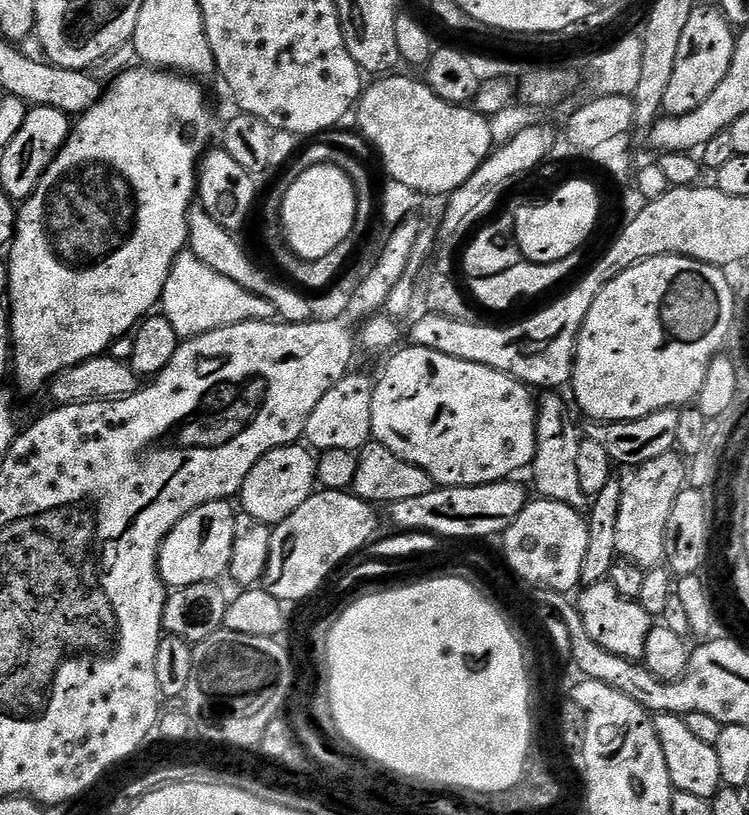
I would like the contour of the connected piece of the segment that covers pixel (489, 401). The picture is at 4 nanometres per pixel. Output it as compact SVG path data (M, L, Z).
M407 347L387 357L388 365L375 381L372 440L386 446L390 454L426 470L433 485L442 488L496 484L515 477L523 468L525 471L536 453L537 401L534 396L532 400L529 385L478 362L462 362L462 358L449 358L438 350Z

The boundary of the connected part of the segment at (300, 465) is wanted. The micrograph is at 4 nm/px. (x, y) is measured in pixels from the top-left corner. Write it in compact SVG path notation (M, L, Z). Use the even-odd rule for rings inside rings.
M303 443L287 444L278 450L270 450L270 454L263 456L254 466L254 470L246 474L246 482L238 493L238 501L240 500L241 504L239 507L258 522L275 526L290 518L290 514L294 514L294 510L298 510L298 506L302 506L302 502L312 496L316 487L316 456Z

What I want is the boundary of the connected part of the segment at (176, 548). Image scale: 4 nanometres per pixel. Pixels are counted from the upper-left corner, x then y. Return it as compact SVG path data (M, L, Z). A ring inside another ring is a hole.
M211 500L198 506L193 512L183 516L170 530L168 537L160 543L160 579L169 589L216 582L221 579L220 575L224 576L227 573L234 545L235 518L238 513L237 509L232 509L230 505L228 500Z

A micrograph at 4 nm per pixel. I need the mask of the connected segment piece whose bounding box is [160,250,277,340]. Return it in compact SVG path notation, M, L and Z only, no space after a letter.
M190 250L180 252L172 264L166 286L163 287L160 310L182 340L238 322L273 320L277 317L276 307L272 303L210 270Z

